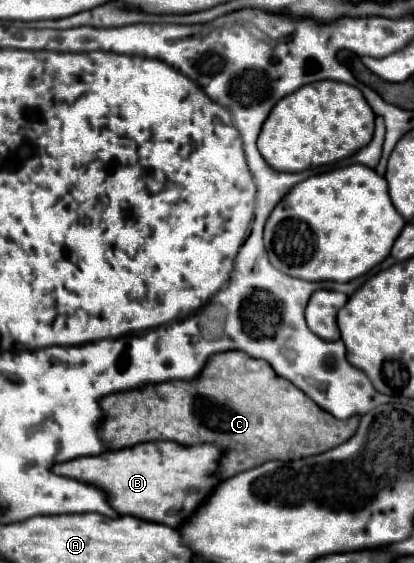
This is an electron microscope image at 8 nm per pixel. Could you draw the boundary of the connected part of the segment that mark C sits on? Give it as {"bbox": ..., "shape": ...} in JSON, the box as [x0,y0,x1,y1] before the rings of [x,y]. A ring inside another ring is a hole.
{"bbox":[102,350,354,480],"shape":[[[232,350],[210,358],[196,380],[168,380],[102,398],[106,418],[102,436],[108,450],[152,440],[174,440],[184,446],[220,444],[226,452],[216,466],[220,480],[232,478],[268,460],[292,460],[322,454],[354,436],[352,418],[338,420],[314,404],[300,388],[278,376],[266,360]]]}

